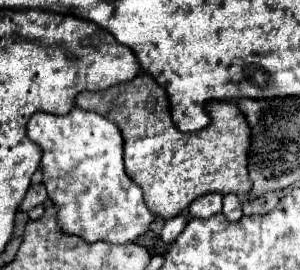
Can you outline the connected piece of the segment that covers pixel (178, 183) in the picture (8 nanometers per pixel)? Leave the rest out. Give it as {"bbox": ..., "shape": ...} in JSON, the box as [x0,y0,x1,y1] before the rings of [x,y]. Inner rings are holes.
{"bbox":[76,73,252,219],"shape":[[[138,73],[132,81],[100,93],[78,93],[76,107],[100,113],[120,127],[124,137],[126,173],[142,187],[144,203],[158,217],[172,219],[186,211],[196,197],[212,191],[244,197],[252,187],[246,169],[250,129],[232,101],[206,103],[210,123],[196,133],[182,133],[172,121],[168,93],[152,75]]]}

